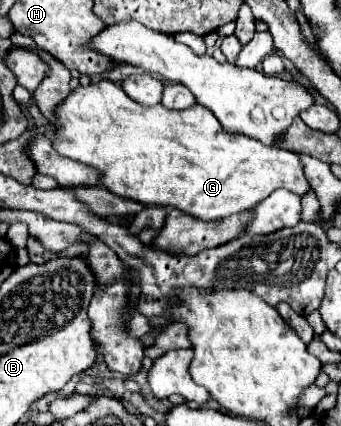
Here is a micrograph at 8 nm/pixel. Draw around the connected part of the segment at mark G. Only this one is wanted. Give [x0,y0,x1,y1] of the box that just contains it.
[50,80,308,220]

